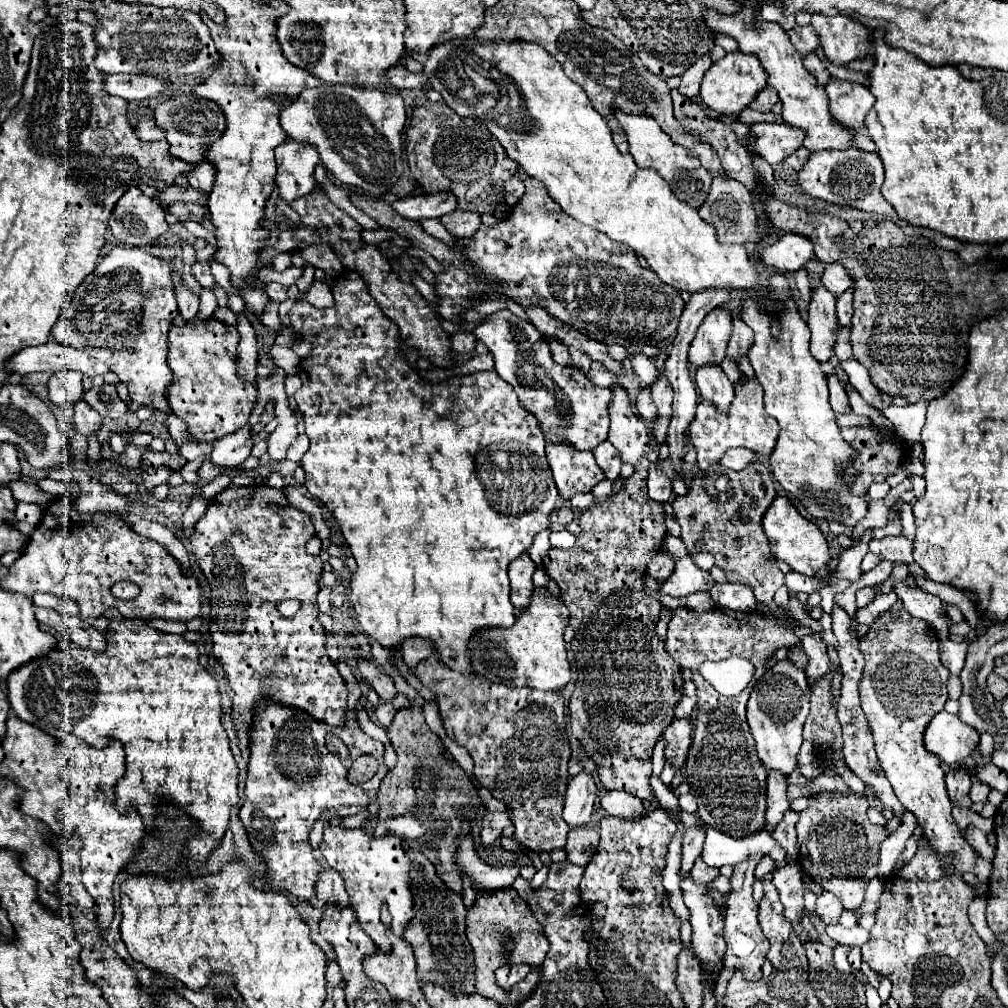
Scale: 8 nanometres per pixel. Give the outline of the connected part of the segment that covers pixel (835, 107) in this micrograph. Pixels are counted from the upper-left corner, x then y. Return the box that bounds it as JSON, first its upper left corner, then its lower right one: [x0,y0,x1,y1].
[827,80,875,130]

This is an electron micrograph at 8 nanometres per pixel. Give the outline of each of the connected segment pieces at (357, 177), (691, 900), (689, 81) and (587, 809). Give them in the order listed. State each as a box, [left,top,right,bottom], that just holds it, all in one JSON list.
[[279,84,405,194],[681,874,725,972],[679,54,711,98],[563,770,597,828]]

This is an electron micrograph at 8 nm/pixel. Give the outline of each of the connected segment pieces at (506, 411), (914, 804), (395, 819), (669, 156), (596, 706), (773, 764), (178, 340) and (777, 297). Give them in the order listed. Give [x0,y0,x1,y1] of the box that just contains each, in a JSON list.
[[289,270,559,672],[859,602,993,882],[375,704,487,892],[613,108,711,208],[543,468,683,808],[747,660,809,776],[167,318,257,442],[741,272,867,526]]

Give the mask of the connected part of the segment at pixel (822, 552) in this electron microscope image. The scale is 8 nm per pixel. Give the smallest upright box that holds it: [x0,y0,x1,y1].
[763,496,831,580]

